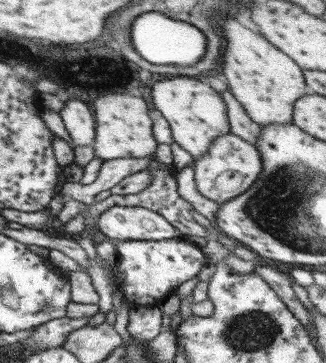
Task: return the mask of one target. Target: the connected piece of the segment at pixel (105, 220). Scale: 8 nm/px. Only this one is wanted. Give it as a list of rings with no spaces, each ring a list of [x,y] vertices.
[[[112,206],[98,216],[97,226],[107,238],[118,241],[160,241],[183,238],[158,213],[142,207]]]

